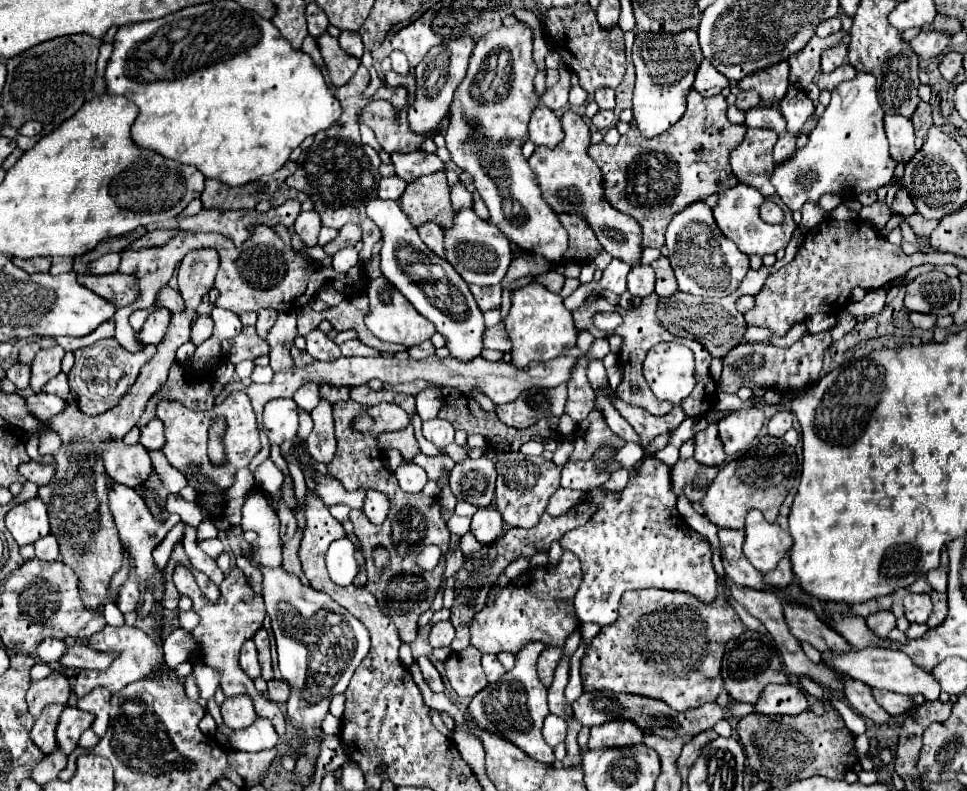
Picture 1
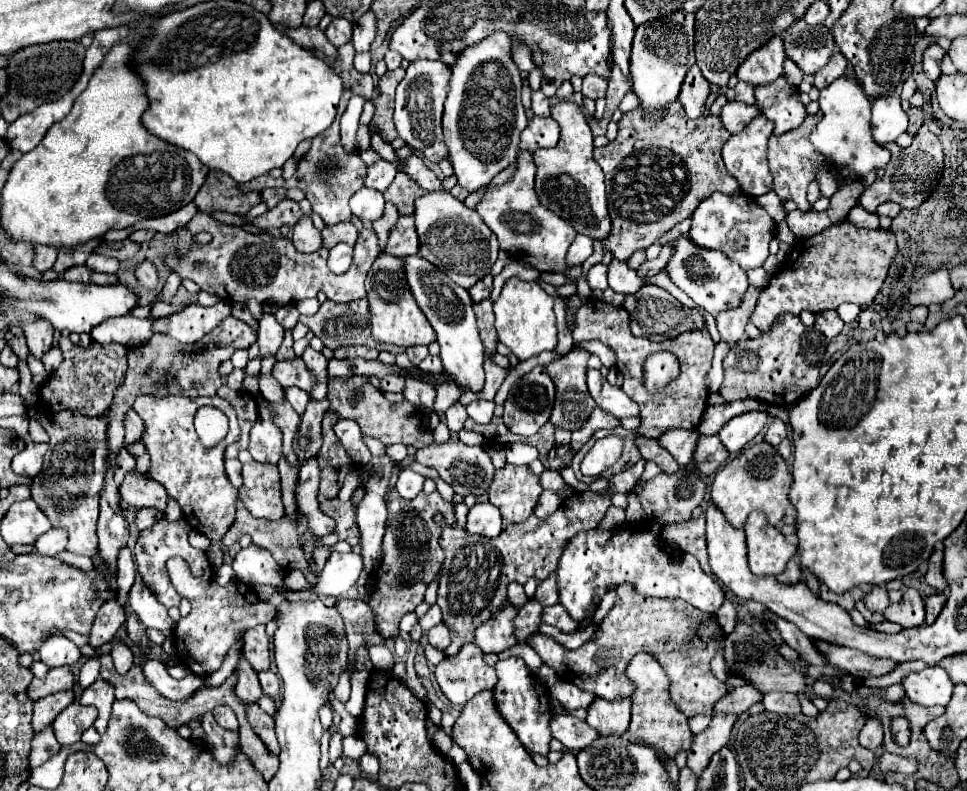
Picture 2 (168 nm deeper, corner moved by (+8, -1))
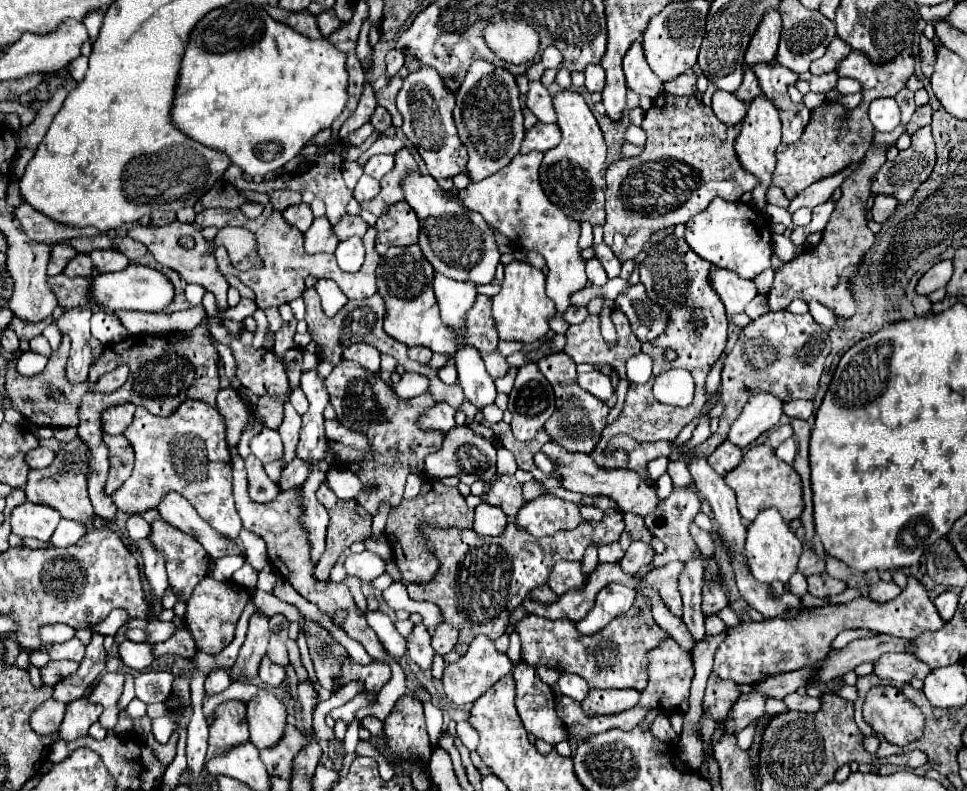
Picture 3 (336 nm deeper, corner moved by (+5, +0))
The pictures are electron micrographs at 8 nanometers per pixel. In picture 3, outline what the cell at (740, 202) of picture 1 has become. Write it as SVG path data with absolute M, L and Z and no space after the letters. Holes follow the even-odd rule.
M715 197L705 211L697 213L687 223L685 239L699 257L717 267L735 271L743 279L755 279L759 273L771 267L773 249L769 221L761 213L755 213L749 205L743 203L735 205L723 201L721 197Z

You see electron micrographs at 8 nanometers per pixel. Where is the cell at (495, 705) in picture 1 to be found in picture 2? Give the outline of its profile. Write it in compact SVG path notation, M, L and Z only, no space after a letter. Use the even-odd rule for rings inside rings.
M510 656L506 660L498 660L494 668L498 670L498 682L492 690L492 696L494 696L498 714L514 730L514 734L518 736L518 740L522 742L526 752L548 756L548 744L552 740L548 722L552 718L552 712L550 712L550 706L546 710L546 704L548 704L546 686L542 682L536 682L536 676L528 670L528 666L524 664L524 660L520 656Z

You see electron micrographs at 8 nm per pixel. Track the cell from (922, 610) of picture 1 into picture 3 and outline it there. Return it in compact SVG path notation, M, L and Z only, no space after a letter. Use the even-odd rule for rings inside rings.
M907 577L907 587L899 597L877 603L871 597L863 595L849 603L841 605L823 605L813 609L799 611L793 619L765 619L761 623L741 621L737 627L725 629L725 639L719 643L715 651L713 673L721 679L731 679L735 683L759 683L771 675L803 669L807 665L815 665L815 661L823 661L831 649L831 641L843 629L867 629L875 633L887 633L903 639L917 639L927 631L939 631L945 621L939 617L933 601L929 599L925 587L917 577Z

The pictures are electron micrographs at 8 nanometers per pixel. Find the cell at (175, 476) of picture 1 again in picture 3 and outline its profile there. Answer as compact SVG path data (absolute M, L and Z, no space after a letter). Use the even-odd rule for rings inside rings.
M105 435L103 443L109 449L109 467L111 467L103 493L113 495L113 491L117 491L123 485L123 481L127 481L127 477L131 475L135 453L123 435Z

